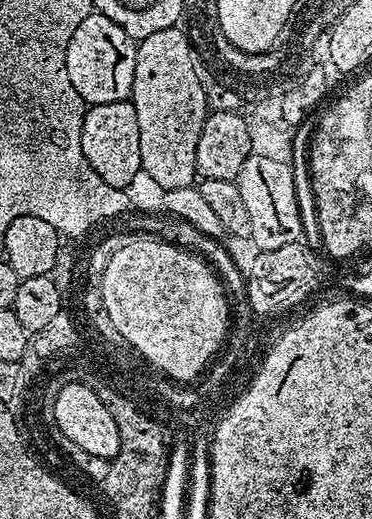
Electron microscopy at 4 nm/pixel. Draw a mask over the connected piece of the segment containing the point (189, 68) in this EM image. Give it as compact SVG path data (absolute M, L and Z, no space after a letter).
M181 27L155 31L155 35L147 35L147 39L143 39L137 45L137 54L135 55L135 79L133 80L131 100L135 107L135 115L139 115L139 155L141 156L141 167L144 176L149 176L150 179L158 185L158 190L164 191L167 189L178 189L179 187L190 187L194 184L193 179L195 180L198 176L196 171L196 147L199 144L199 135L200 132L203 131L204 121L207 116L206 86L206 82L201 82L201 77L197 74L197 61L193 58L193 45L189 42L188 35L181 30Z

